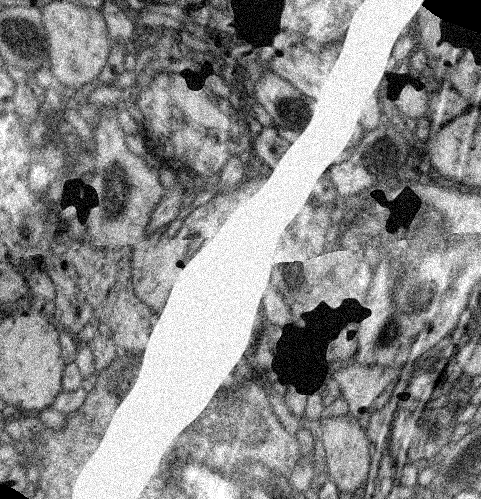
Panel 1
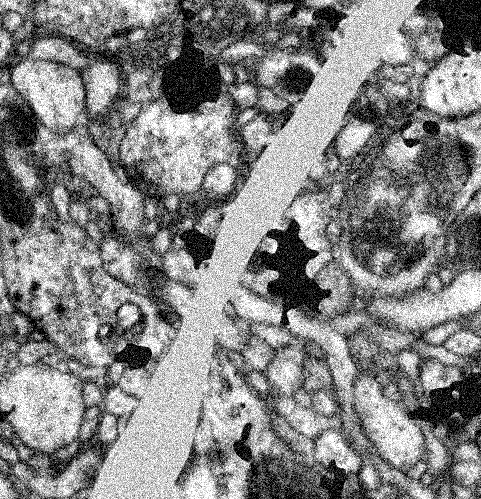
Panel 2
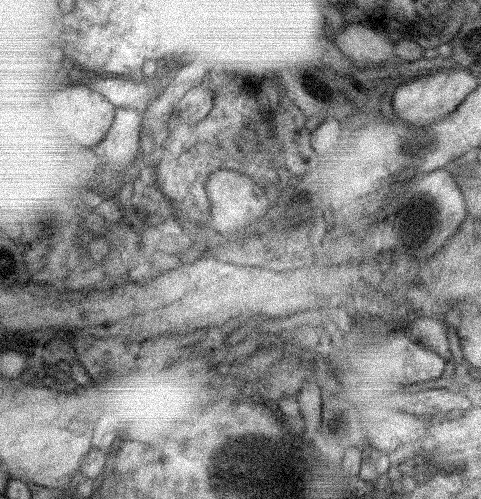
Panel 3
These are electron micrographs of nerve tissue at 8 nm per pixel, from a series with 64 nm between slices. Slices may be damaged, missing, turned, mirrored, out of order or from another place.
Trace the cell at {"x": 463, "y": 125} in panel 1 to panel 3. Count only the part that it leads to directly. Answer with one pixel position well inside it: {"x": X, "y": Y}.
{"x": 429, "y": 100}

